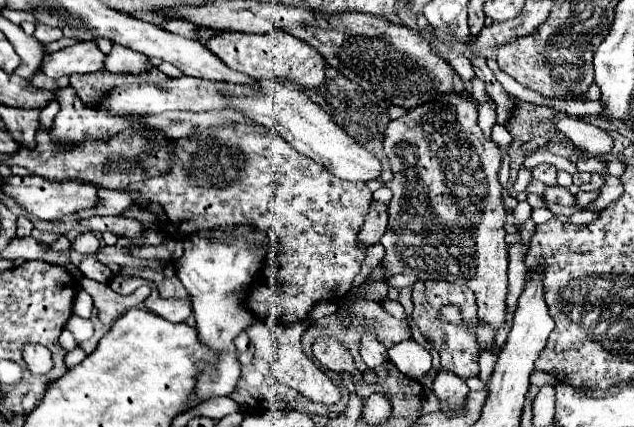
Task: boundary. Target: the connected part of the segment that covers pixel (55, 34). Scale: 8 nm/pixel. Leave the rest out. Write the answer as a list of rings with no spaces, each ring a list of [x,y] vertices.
[[[36,25],[34,37],[38,37],[38,41],[42,41],[42,43],[54,43],[62,37],[62,31],[56,27],[50,27],[50,25]]]

